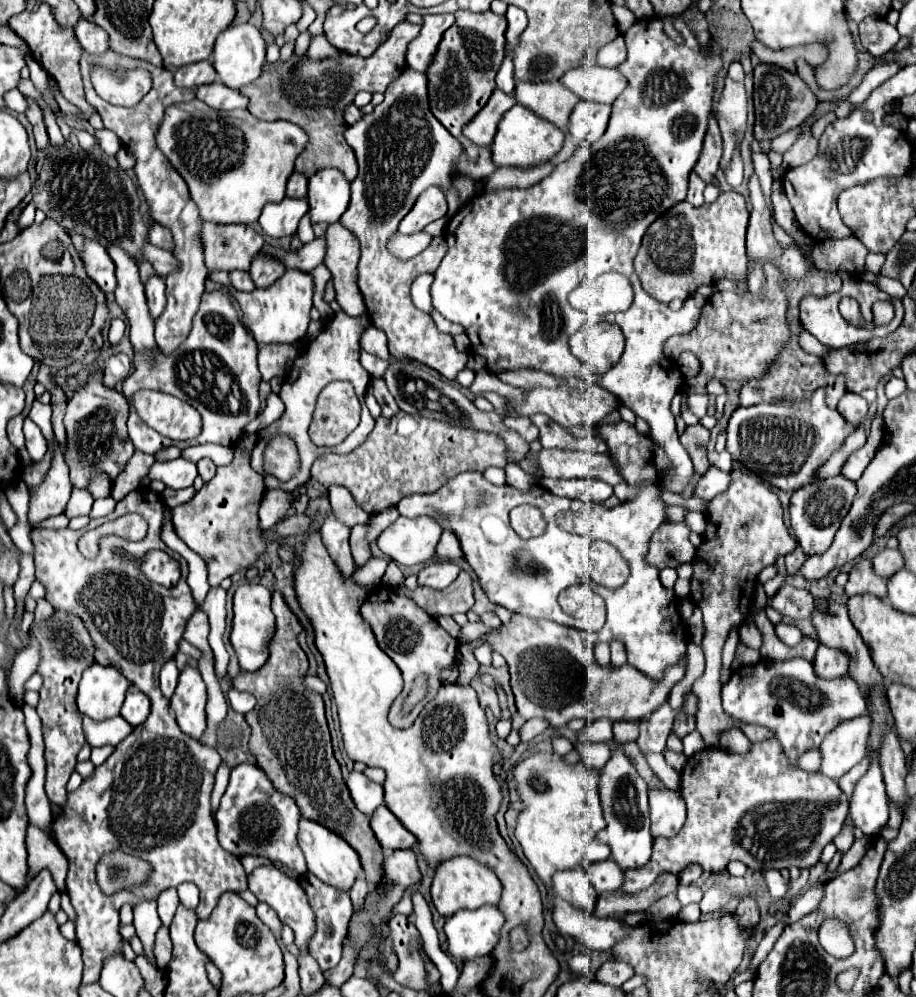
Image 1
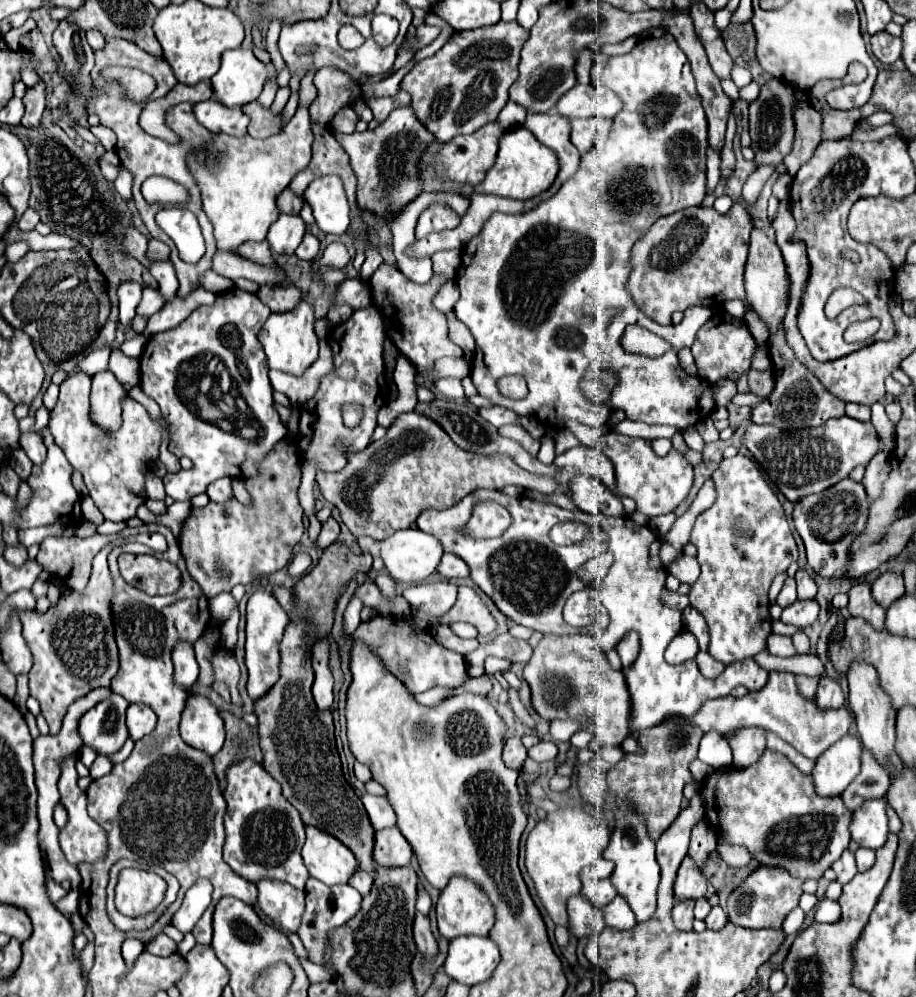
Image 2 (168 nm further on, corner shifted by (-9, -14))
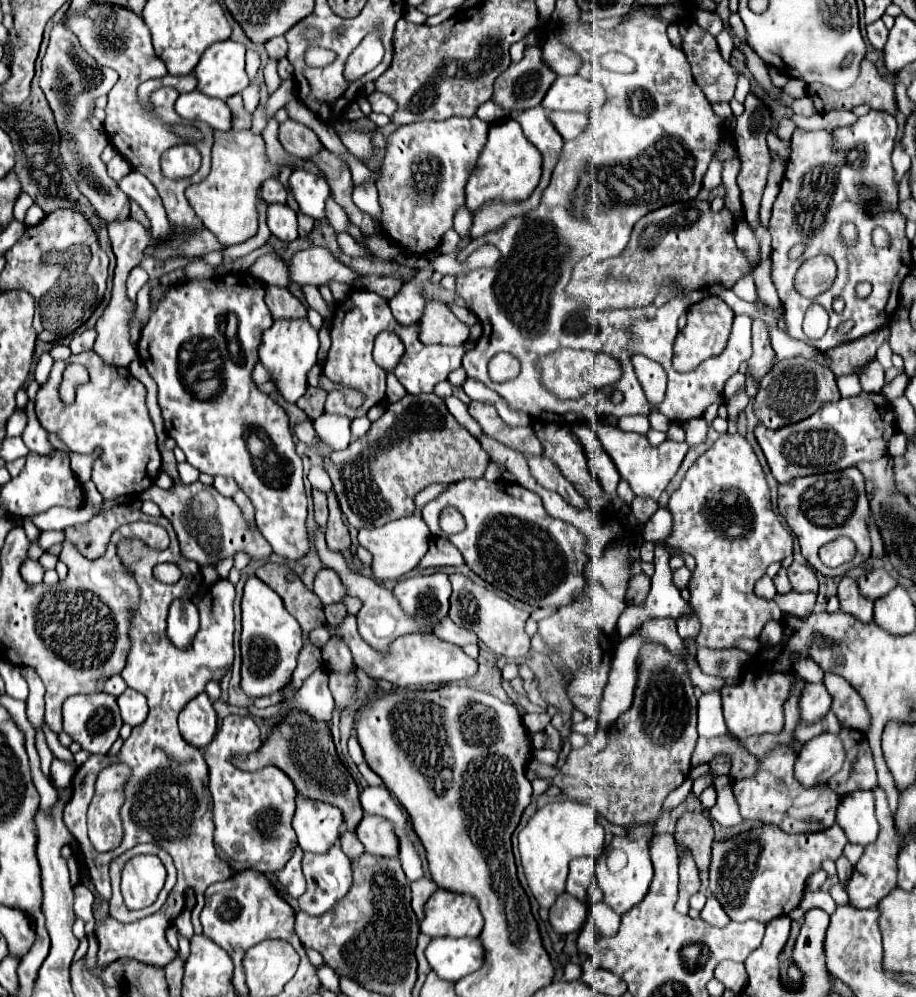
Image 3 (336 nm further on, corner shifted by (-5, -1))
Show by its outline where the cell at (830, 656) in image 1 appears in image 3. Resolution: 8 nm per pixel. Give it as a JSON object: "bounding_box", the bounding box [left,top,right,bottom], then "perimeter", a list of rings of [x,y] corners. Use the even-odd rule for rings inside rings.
{"bounding_box":[800,683,832,723],"perimeter":[[[806,683],[800,697],[800,715],[804,721],[812,723],[824,717],[832,707],[832,695],[824,687],[824,683]]]}

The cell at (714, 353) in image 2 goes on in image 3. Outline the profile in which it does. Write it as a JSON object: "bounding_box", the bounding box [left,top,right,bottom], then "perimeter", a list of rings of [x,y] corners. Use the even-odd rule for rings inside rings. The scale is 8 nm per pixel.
{"bounding_box":[672,297,734,371],"perimeter":[[[704,297],[702,301],[694,303],[688,309],[688,323],[686,323],[684,331],[678,333],[676,343],[674,343],[672,363],[674,363],[676,371],[696,369],[702,361],[720,355],[728,337],[730,337],[732,321],[734,321],[734,311],[720,297]]]}

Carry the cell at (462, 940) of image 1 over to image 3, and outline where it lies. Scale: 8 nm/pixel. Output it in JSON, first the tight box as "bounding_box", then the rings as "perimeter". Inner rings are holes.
{"bounding_box":[426,937,484,981],"perimeter":[[[436,937],[426,947],[432,971],[446,981],[458,981],[484,965],[484,945],[480,937]]]}

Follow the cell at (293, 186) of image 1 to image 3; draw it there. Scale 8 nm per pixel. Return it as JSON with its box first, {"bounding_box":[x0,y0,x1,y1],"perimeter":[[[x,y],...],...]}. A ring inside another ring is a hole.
{"bounding_box":[262,177,286,205],"perimeter":[[[274,177],[274,179],[266,179],[262,183],[262,199],[270,205],[270,203],[286,203],[286,189],[282,187],[282,183]]]}

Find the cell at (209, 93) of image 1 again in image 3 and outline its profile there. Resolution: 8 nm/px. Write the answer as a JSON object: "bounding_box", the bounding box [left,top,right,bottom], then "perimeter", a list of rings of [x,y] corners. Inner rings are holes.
{"bounding_box":[176,89,232,131],"perimeter":[[[198,89],[190,93],[182,93],[176,99],[176,113],[188,121],[200,119],[206,121],[212,129],[230,131],[232,129],[232,113],[222,99],[212,99]]]}

